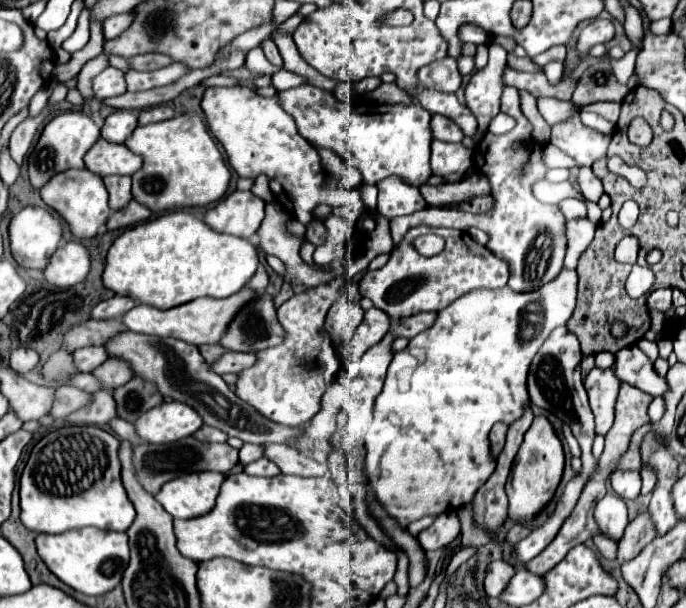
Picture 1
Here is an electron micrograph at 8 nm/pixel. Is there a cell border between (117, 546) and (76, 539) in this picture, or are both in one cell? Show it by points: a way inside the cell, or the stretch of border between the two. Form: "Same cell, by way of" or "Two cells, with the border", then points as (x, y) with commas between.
Same cell, by way of (98, 547)

